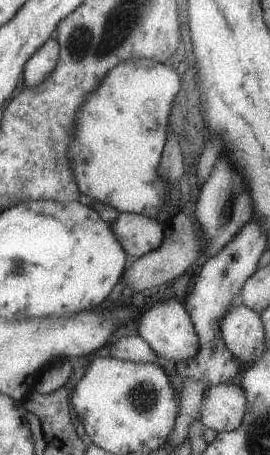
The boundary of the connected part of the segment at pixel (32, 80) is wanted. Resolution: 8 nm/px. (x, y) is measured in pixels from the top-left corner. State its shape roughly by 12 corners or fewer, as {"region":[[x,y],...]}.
{"region":[[49,37],[23,65],[25,89],[56,67],[58,42]]}

